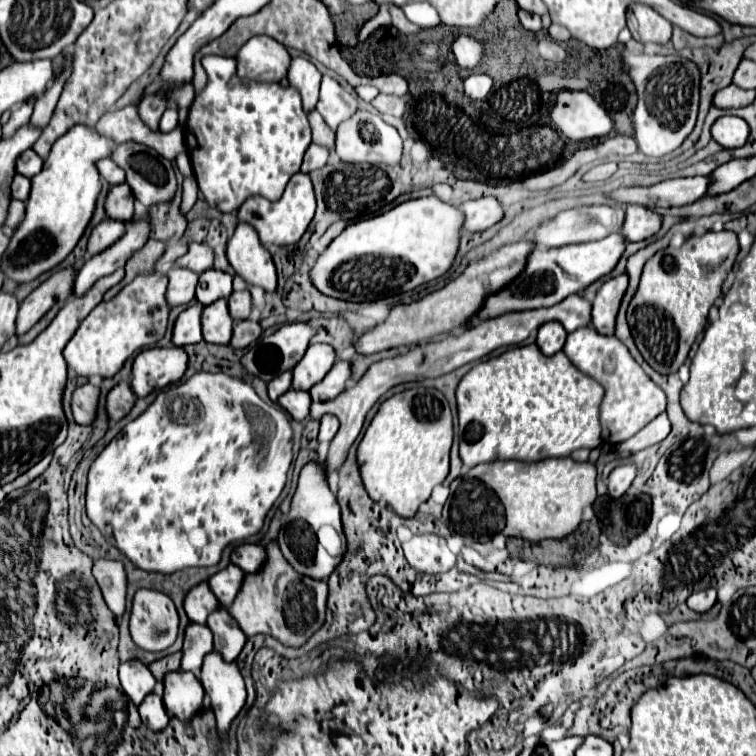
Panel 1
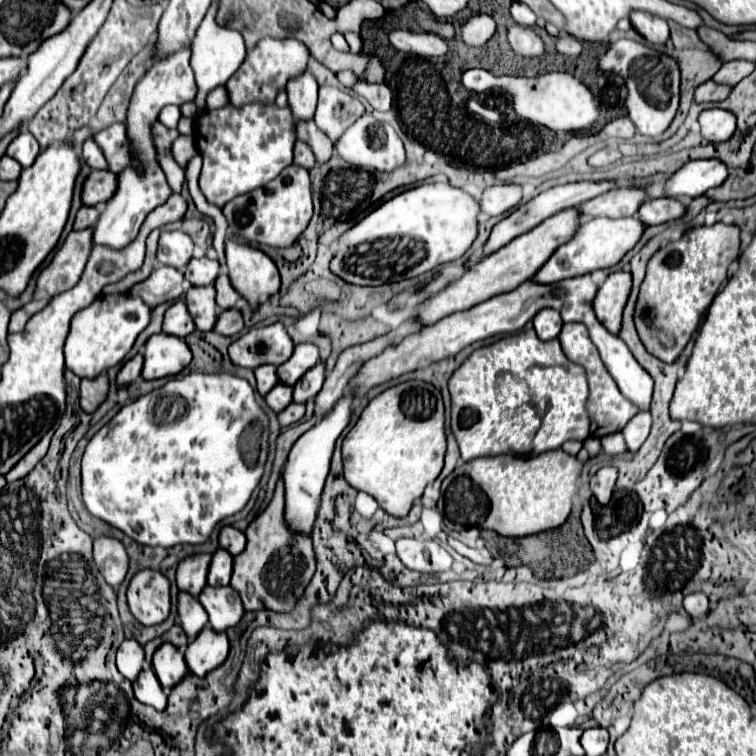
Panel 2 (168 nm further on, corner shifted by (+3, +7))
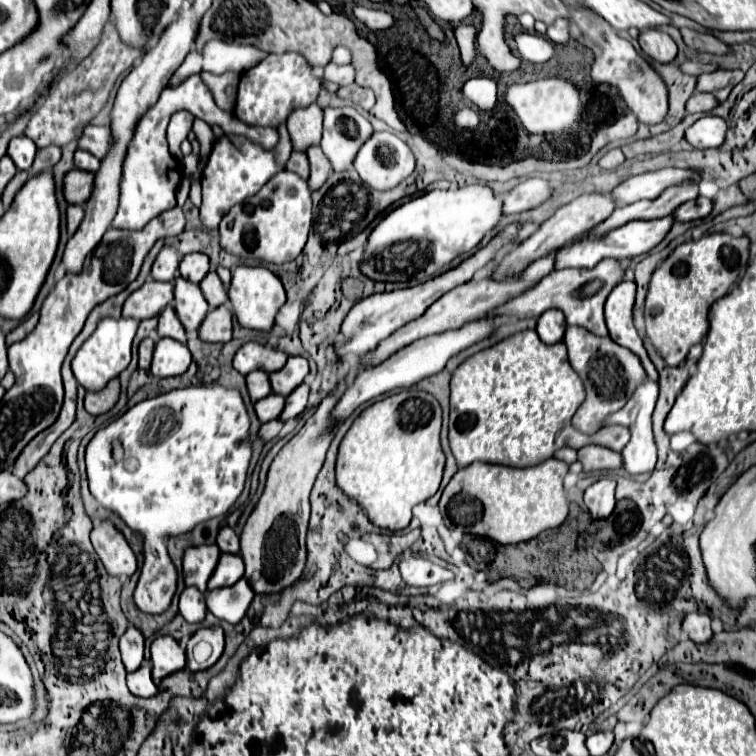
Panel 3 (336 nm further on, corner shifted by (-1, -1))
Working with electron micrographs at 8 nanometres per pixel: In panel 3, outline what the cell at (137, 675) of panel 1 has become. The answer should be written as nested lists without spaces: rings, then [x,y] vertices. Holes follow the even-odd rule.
[[[128,627],[128,631],[122,635],[120,653],[128,673],[134,673],[136,669],[140,669],[144,661],[144,637],[136,627]]]

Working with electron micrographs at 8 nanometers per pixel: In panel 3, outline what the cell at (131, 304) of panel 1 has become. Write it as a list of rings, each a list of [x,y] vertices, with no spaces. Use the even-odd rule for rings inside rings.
[[[104,317],[96,331],[82,343],[82,347],[78,349],[74,361],[72,361],[72,371],[74,377],[78,379],[78,383],[86,389],[86,391],[100,391],[104,389],[104,385],[118,377],[130,363],[130,349],[132,349],[132,341],[134,335],[138,331],[138,321],[136,319],[112,319],[112,317]]]

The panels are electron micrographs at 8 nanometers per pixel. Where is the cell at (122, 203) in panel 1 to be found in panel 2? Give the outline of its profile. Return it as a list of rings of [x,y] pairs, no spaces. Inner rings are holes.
[[[92,171],[82,185],[82,203],[98,205],[108,201],[116,191],[116,175],[110,171]]]

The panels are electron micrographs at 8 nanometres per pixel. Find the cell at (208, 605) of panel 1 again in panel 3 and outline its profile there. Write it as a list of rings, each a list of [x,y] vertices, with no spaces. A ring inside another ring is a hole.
[[[200,545],[200,547],[190,547],[184,553],[184,583],[190,587],[198,587],[198,591],[206,591],[206,583],[220,559],[220,549],[218,545]]]

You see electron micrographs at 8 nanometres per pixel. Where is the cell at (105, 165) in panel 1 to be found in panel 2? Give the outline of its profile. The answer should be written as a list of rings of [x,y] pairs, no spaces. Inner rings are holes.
[[[86,139],[82,145],[82,159],[92,167],[92,169],[108,169],[108,163],[102,155],[102,151],[96,147],[92,139]]]

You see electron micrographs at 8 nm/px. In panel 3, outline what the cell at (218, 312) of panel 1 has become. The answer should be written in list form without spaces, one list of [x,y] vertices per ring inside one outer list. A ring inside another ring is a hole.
[[[176,279],[174,287],[176,287],[176,295],[174,295],[176,315],[180,317],[180,321],[188,333],[198,333],[198,329],[208,313],[208,303],[202,295],[202,289],[184,279]]]

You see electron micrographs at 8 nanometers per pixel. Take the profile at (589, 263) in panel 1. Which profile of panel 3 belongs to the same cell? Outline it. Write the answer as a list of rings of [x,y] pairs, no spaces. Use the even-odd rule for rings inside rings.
[[[672,215],[664,217],[664,219],[656,219],[656,221],[630,221],[622,227],[616,227],[612,231],[608,231],[602,237],[596,235],[588,235],[582,237],[580,241],[574,241],[572,245],[566,245],[564,249],[560,249],[560,253],[556,253],[556,269],[594,269],[602,259],[632,259],[638,255],[648,253],[652,247],[656,247],[664,235],[670,231],[672,227]]]

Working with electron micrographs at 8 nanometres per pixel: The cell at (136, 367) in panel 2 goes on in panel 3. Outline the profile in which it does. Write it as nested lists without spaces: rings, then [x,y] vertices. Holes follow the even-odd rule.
[[[144,339],[144,341],[140,343],[140,361],[138,361],[138,367],[140,367],[140,369],[150,369],[152,351],[154,351],[154,341],[152,341],[152,339]]]

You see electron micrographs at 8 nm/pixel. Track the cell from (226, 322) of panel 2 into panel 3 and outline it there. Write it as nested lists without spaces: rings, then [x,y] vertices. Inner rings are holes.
[[[226,305],[210,311],[200,327],[198,337],[208,343],[228,343],[232,339],[232,311]]]

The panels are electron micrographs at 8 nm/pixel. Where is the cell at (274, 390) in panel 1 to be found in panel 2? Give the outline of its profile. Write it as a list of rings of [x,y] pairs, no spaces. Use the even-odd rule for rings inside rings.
[[[260,365],[260,367],[254,369],[254,375],[256,375],[256,389],[262,397],[278,383],[274,365]]]

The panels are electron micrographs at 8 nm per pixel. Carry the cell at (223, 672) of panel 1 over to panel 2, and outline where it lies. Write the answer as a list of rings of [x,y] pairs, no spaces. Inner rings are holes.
[[[204,627],[186,649],[186,665],[194,675],[206,675],[216,669],[228,657],[228,637],[226,633],[216,633],[210,627]]]

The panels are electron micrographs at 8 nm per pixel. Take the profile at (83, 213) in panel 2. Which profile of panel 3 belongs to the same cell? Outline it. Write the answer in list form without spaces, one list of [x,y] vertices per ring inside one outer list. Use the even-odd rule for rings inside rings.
[[[70,205],[68,211],[66,211],[66,229],[68,229],[68,235],[74,235],[76,229],[80,227],[80,221],[84,219],[84,207],[82,205]]]

